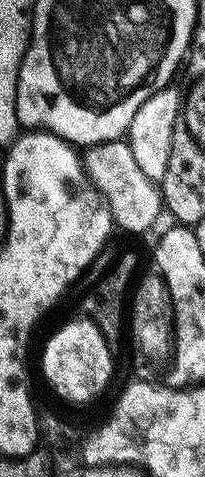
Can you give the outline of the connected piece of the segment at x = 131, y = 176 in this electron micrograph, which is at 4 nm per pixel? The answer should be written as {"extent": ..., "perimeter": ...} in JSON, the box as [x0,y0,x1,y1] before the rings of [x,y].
{"extent":[83,139,163,232],"perimeter":[[[124,139],[109,140],[106,144],[92,145],[86,152],[89,153],[83,156],[85,169],[108,201],[114,225],[118,229],[145,232],[163,216],[163,201],[158,185],[143,174],[143,170],[139,170],[139,162],[135,162],[135,154],[131,154],[128,142]]]}

